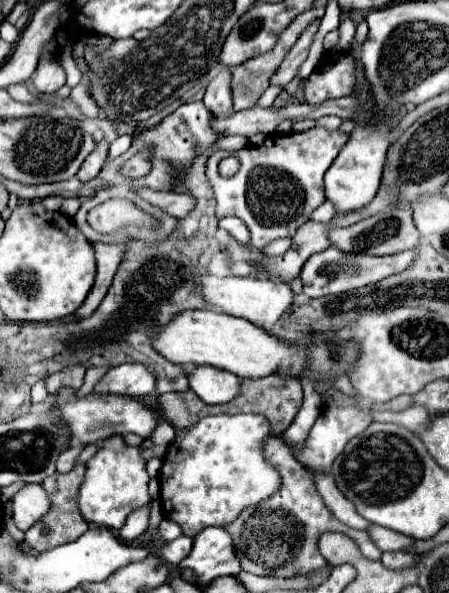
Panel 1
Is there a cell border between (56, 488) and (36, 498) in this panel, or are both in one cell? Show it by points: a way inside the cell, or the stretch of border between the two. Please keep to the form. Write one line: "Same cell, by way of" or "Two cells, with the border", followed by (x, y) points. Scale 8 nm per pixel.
Two cells, with the border (25, 532), (28, 532), (52, 510), (52, 502), (42, 484)

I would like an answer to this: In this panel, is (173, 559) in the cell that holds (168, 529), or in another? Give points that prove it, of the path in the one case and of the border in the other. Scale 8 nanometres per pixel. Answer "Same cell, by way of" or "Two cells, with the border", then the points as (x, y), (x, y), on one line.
Two cells, with the border (164, 543), (170, 543), (170, 541), (178, 539), (178, 537), (180, 537), (180, 535), (183, 534)

